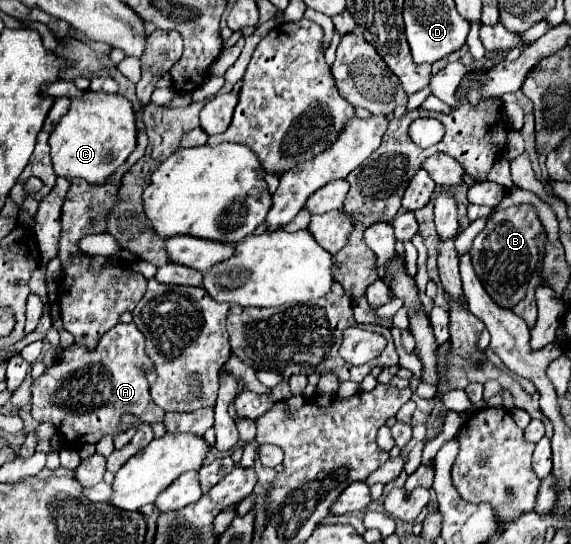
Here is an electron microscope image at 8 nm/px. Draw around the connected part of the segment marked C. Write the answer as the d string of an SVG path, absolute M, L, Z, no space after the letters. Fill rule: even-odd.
M87 89L83 97L71 97L69 111L59 119L55 129L49 135L49 147L51 147L51 163L57 177L81 177L85 181L107 181L115 169L125 163L129 153L137 145L137 125L135 125L135 109L123 95L103 93L103 91L91 91Z

